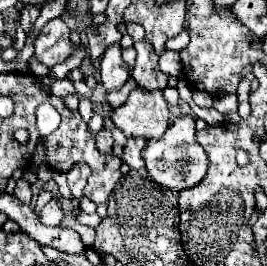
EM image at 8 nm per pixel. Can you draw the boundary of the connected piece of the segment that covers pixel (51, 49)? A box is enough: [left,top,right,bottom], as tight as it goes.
[34,18,74,68]

